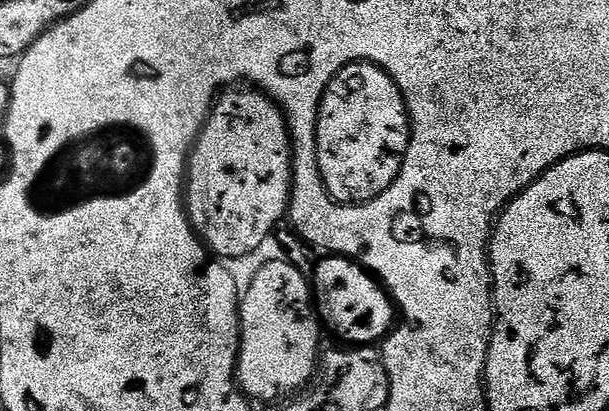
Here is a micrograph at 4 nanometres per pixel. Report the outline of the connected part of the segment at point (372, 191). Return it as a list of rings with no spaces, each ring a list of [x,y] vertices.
[[[358,62],[347,65],[327,86],[325,97],[321,100],[321,112],[317,115],[317,157],[319,158],[319,170],[325,183],[325,189],[329,191],[331,199],[337,201],[338,204],[346,206],[364,206],[370,204],[375,197],[383,195],[395,182],[395,178],[401,169],[401,163],[405,161],[405,151],[409,149],[410,131],[409,114],[405,111],[405,99],[397,83],[382,68],[377,67],[376,64]]]

